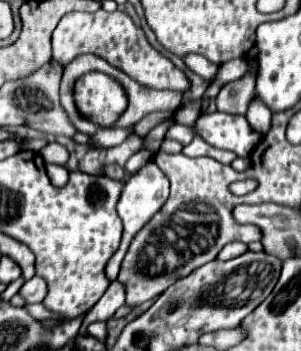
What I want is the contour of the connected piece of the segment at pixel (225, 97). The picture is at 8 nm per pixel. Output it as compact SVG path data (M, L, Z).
M245 75L239 81L227 83L219 95L217 95L217 111L233 113L233 115L245 115L249 101L255 95L255 77Z

